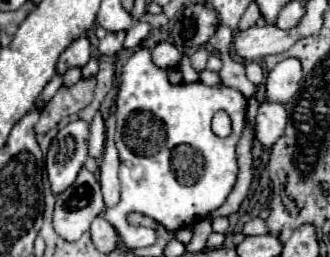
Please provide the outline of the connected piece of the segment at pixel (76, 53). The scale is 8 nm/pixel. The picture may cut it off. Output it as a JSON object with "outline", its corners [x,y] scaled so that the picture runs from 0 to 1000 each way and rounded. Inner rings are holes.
{"outline":[[[236,140],[218,156],[218,171],[182,210],[176,233],[176,280],[194,288],[212,257],[255,257],[273,226],[273,163],[261,140]]]}

